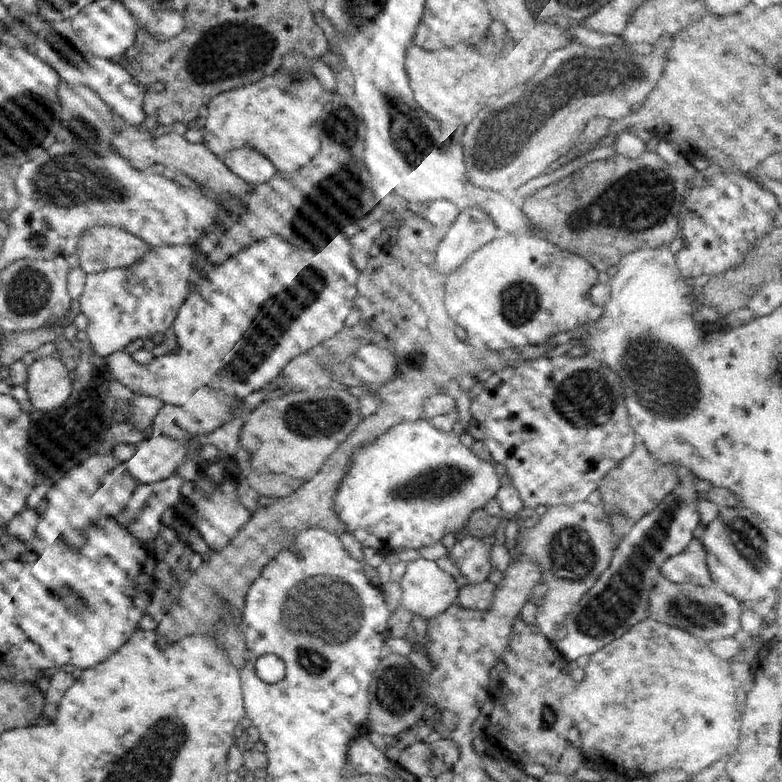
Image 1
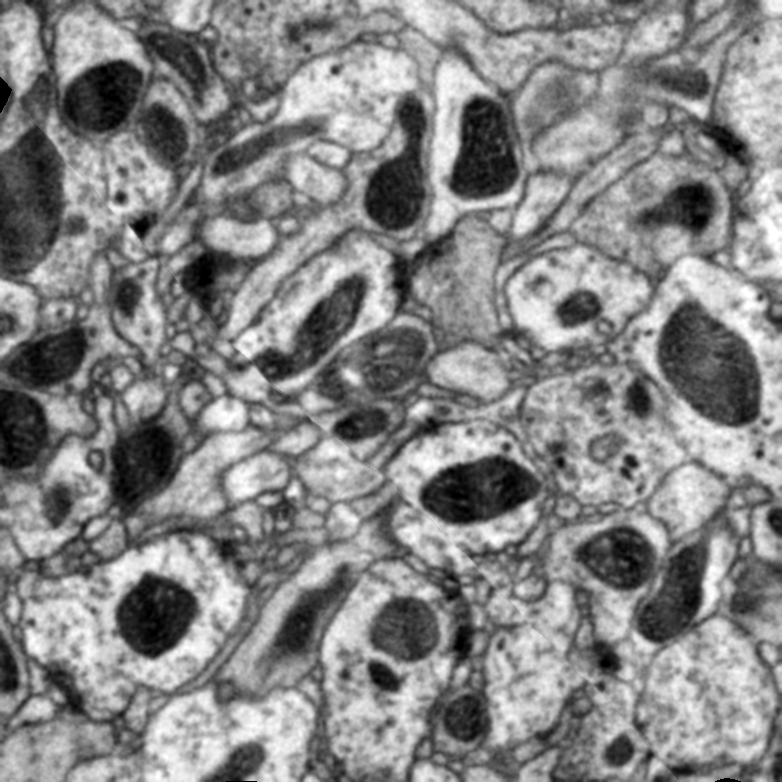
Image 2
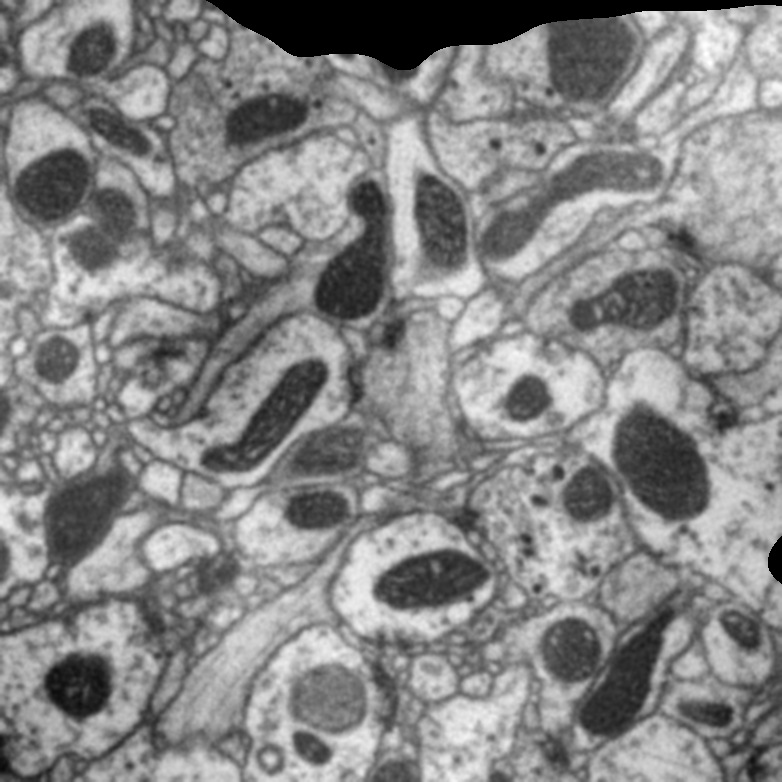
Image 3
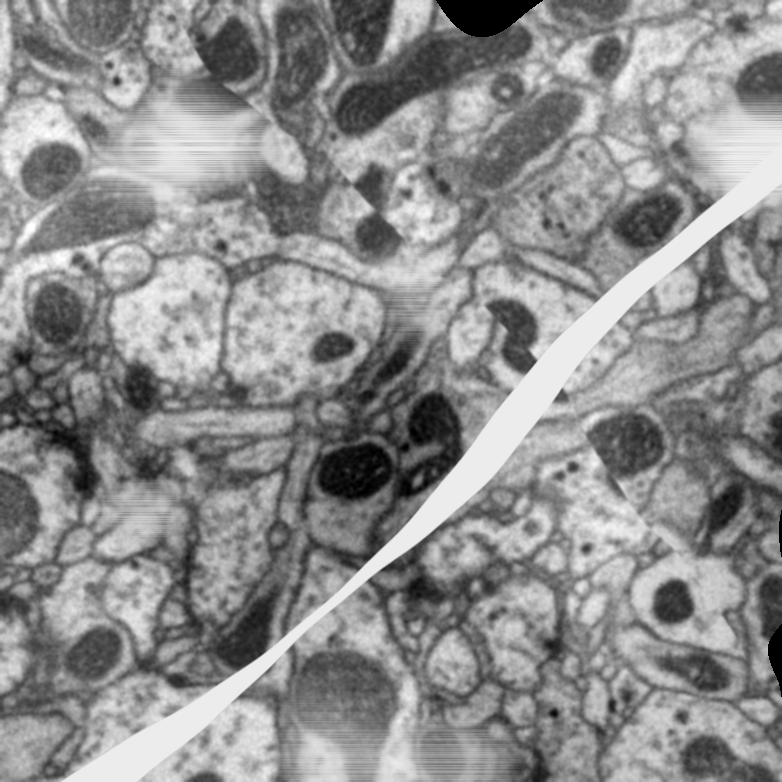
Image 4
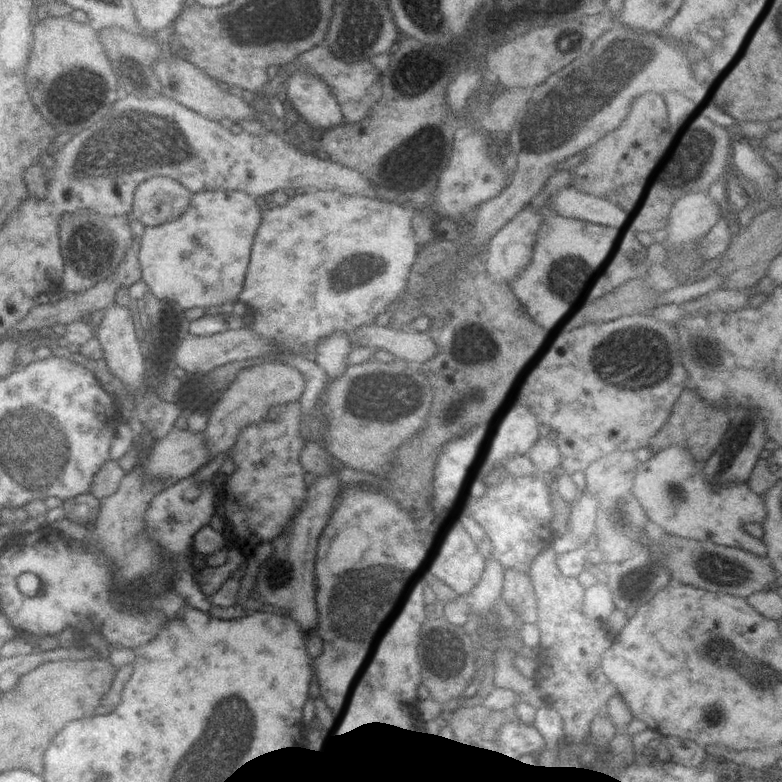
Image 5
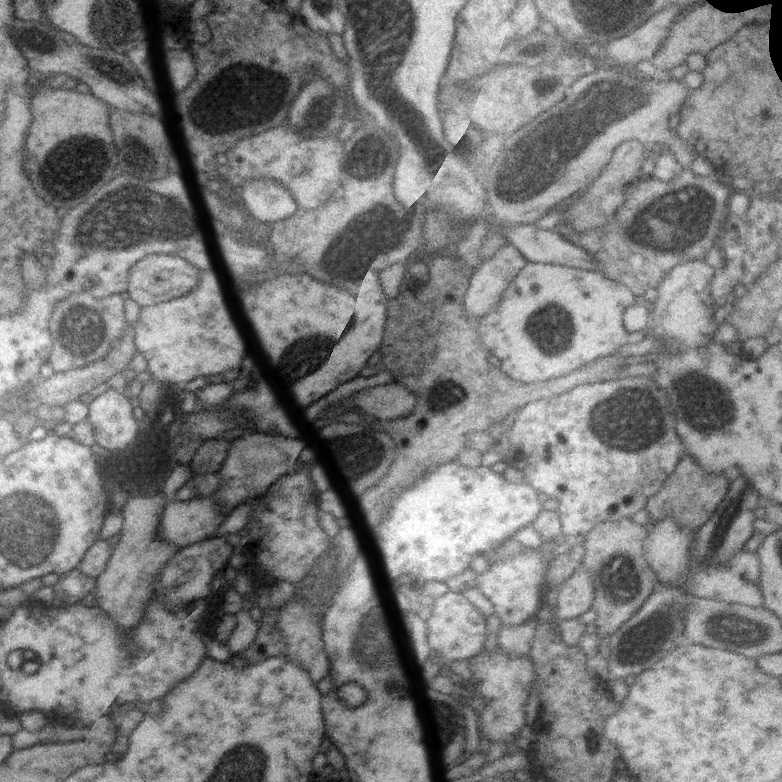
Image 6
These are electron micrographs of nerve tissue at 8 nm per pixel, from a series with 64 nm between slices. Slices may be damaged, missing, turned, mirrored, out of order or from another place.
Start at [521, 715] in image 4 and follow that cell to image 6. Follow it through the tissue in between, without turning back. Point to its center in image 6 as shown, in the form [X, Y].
[516, 640]

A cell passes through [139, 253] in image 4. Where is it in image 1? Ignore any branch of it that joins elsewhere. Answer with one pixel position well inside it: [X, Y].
[102, 248]

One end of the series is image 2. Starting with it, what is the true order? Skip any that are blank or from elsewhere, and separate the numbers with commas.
2, 3, 1, 6, 5, 4

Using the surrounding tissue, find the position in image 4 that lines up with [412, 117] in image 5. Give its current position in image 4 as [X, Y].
[353, 160]

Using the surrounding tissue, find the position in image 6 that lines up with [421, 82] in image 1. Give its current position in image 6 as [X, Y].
[448, 115]

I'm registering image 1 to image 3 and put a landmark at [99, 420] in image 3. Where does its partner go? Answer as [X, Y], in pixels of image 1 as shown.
[72, 354]

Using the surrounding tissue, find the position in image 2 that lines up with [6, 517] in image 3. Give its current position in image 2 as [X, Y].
[78, 453]

